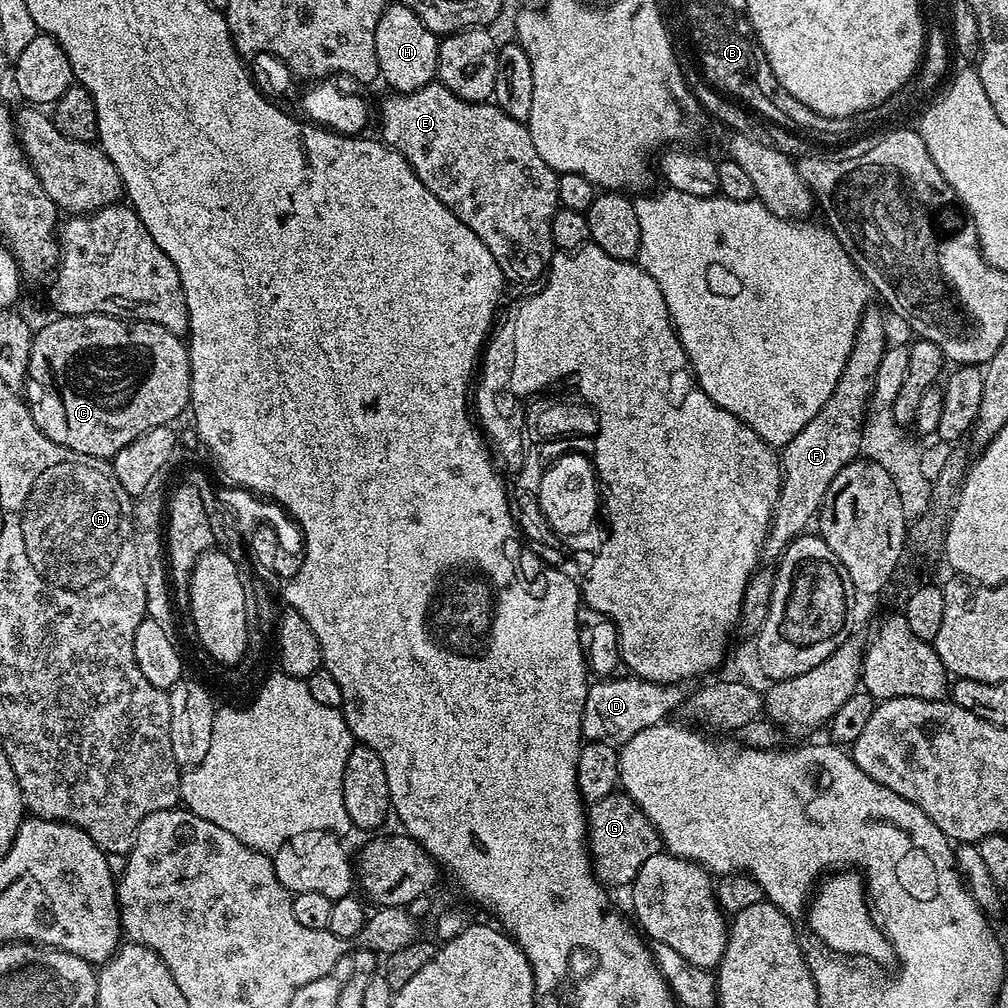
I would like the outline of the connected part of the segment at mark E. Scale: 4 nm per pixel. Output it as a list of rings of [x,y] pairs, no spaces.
[[[433,82],[413,92],[388,94],[388,97],[380,104],[380,132],[381,134],[379,133],[379,135],[382,137],[383,143],[403,154],[406,162],[414,170],[414,174],[418,174],[418,178],[426,186],[426,190],[430,190],[430,194],[434,194],[434,198],[442,201],[461,222],[466,226],[470,226],[470,230],[474,230],[474,234],[478,234],[478,238],[482,238],[486,250],[490,250],[490,254],[494,254],[494,262],[498,262],[505,281],[512,282],[512,280],[517,280],[520,284],[528,284],[531,280],[538,279],[537,281],[539,281],[547,273],[548,266],[552,263],[554,255],[550,226],[560,203],[558,198],[558,182],[556,181],[558,174],[549,164],[542,162],[538,150],[534,150],[534,142],[528,133],[527,123],[520,123],[510,117],[495,102],[471,104],[455,96],[446,85]]]

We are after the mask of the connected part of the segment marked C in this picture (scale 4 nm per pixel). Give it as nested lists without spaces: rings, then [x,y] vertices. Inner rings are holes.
[[[99,314],[91,316],[57,315],[55,319],[50,321],[45,328],[37,327],[35,329],[32,338],[32,349],[30,350],[30,362],[28,363],[28,379],[26,381],[28,409],[38,426],[38,430],[42,430],[42,434],[46,434],[46,438],[58,442],[58,446],[78,450],[78,454],[111,458],[118,454],[118,450],[122,450],[122,446],[134,442],[134,438],[138,438],[155,428],[171,425],[173,423],[171,420],[176,420],[183,412],[187,413],[189,411],[192,398],[192,367],[188,357],[188,345],[181,337],[175,336],[170,330],[166,330],[157,324],[151,324],[145,320],[133,322],[118,316],[102,316]]]

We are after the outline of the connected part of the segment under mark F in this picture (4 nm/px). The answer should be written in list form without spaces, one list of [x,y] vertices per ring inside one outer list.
[[[875,306],[869,307],[860,318],[850,358],[838,378],[838,386],[834,386],[834,394],[830,394],[826,406],[822,406],[822,410],[794,434],[791,442],[783,445],[779,500],[762,549],[767,559],[779,559],[793,540],[807,529],[811,518],[813,521],[823,507],[830,482],[834,482],[838,470],[861,455],[860,434],[870,411],[878,362],[882,362],[882,354],[889,344],[883,314]]]

